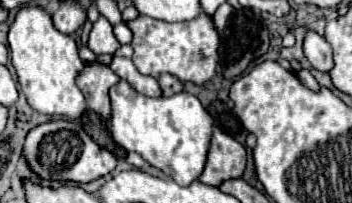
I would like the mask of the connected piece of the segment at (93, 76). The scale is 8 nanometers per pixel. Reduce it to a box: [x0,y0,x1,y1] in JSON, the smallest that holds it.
[77,62,119,120]

